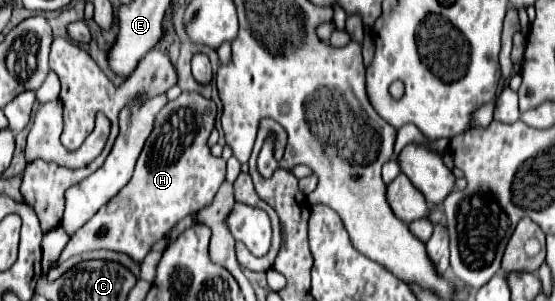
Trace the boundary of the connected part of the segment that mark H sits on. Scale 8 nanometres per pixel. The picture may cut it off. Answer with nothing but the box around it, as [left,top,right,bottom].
[49,93,227,269]

